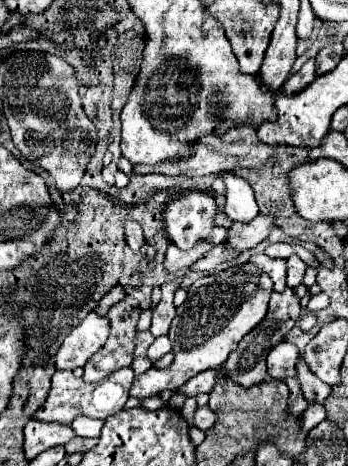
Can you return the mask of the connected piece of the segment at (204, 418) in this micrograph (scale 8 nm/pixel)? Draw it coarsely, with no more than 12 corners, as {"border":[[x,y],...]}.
{"border":[[209,406],[197,408],[195,426],[207,430],[215,424]]}

